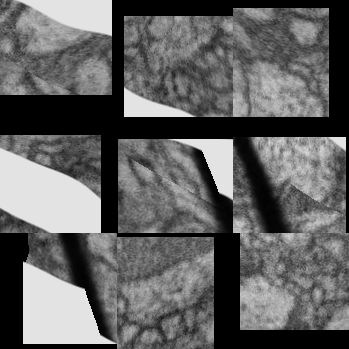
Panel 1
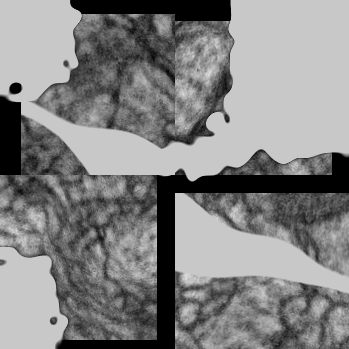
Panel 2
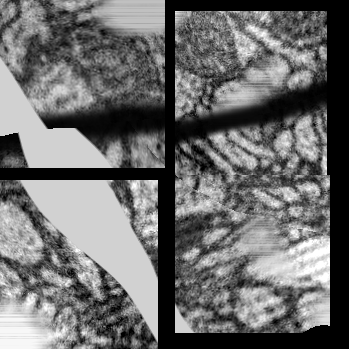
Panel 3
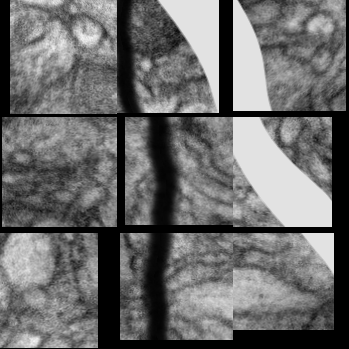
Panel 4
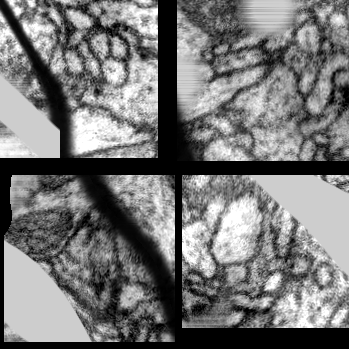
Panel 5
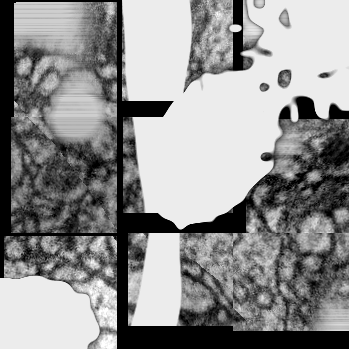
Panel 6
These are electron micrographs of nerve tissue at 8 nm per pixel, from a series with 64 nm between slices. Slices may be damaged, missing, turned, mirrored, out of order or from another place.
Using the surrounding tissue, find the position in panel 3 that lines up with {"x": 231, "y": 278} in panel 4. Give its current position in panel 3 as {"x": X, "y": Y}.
{"x": 290, "y": 240}

